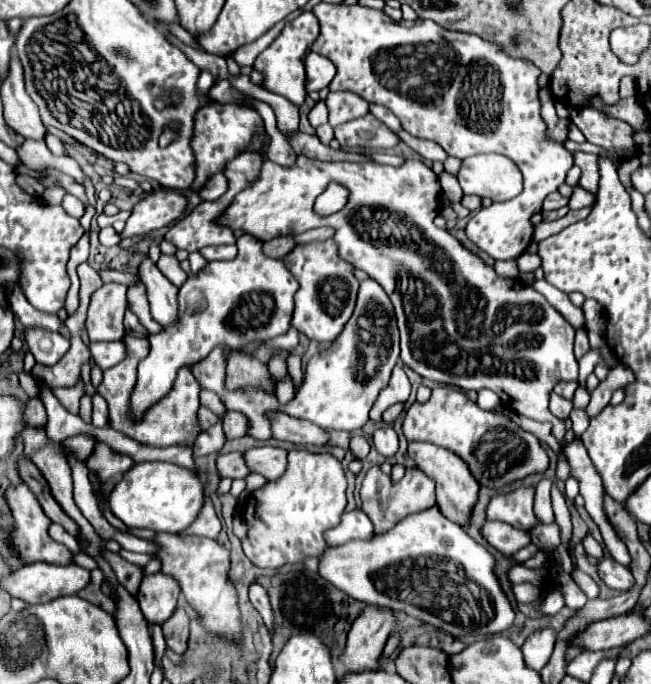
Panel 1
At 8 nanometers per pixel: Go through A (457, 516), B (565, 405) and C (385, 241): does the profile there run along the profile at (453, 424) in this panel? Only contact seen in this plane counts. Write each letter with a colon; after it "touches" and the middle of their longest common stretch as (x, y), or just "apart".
A: touches (452, 454)
B: apart
C: touches (451, 385)

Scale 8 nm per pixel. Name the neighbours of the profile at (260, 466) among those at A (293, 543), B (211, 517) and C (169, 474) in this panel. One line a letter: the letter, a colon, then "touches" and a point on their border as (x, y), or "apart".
A: touches (283, 472)
B: apart
C: apart

